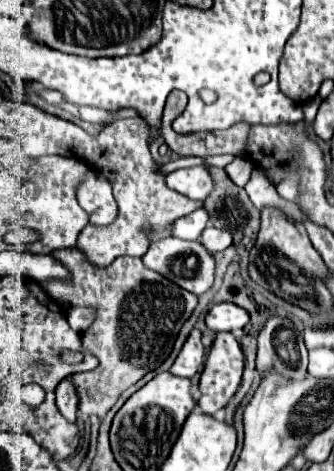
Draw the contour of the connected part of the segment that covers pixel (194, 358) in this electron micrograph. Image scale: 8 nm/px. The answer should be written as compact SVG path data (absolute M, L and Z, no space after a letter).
M192 329L180 355L176 357L174 365L170 367L170 373L178 377L192 377L194 373L198 373L202 363L204 363L204 347L200 341L200 331Z

